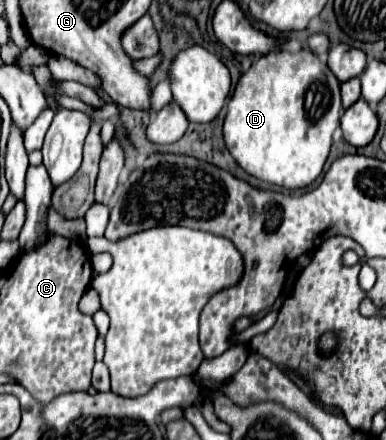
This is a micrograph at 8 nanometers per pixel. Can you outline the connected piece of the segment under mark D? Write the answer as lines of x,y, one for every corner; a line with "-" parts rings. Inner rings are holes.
268,52
252,62
230,98
222,124
224,144
232,158
252,178
300,190
312,184
324,168
332,146
332,132
344,114
340,102
340,82
322,72
322,62
310,52

